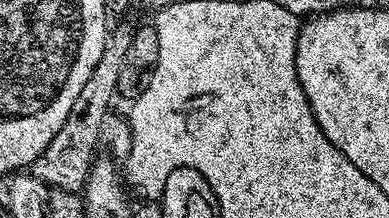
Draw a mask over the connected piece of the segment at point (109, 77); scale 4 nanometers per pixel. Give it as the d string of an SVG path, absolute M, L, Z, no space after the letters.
M129 22L121 24L118 28L110 29L109 34L104 38L103 52L100 54L99 63L95 65L91 72L91 77L87 78L86 85L80 90L79 95L75 98L74 105L67 116L63 126L59 128L59 133L55 134L51 142L48 143L47 149L36 159L36 162L30 165L29 172L34 181L45 183L50 189L63 192L76 192L84 189L85 183L89 177L89 171L92 168L92 161L95 153L93 148L96 146L99 136L103 130L103 124L107 118L107 112L112 100L115 100L116 86L118 84L119 70L125 64L127 50L130 49L131 39L134 38L136 25Z

